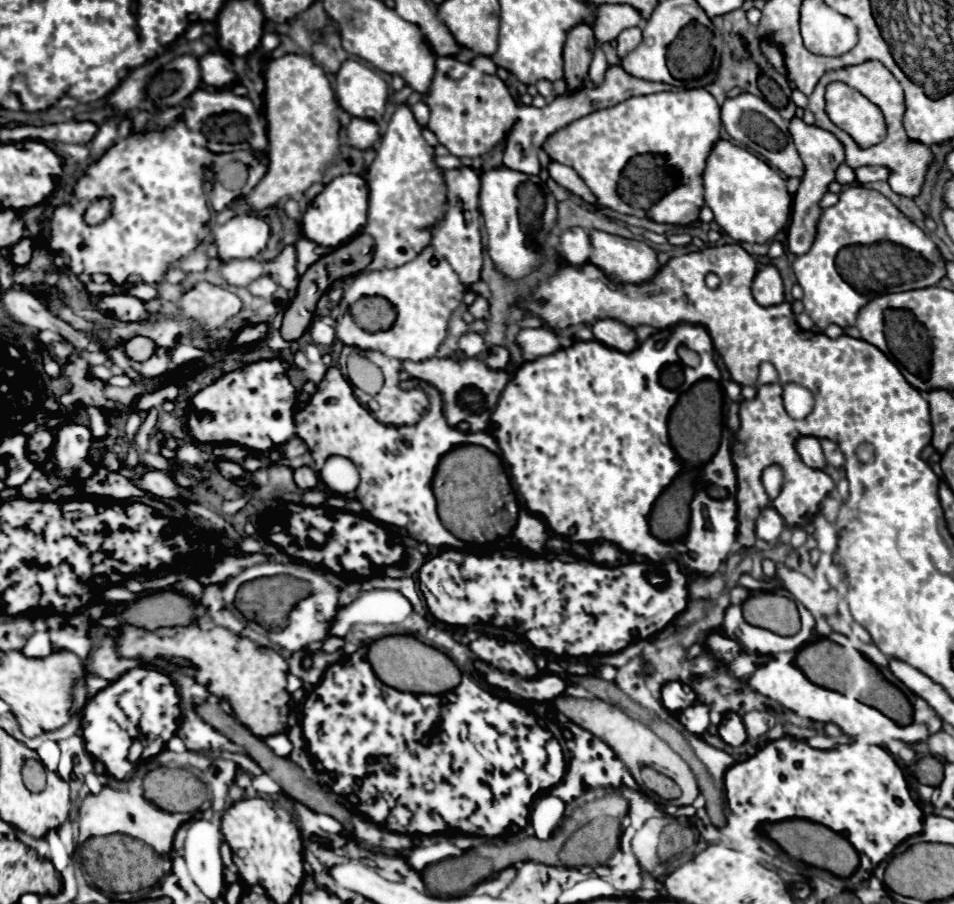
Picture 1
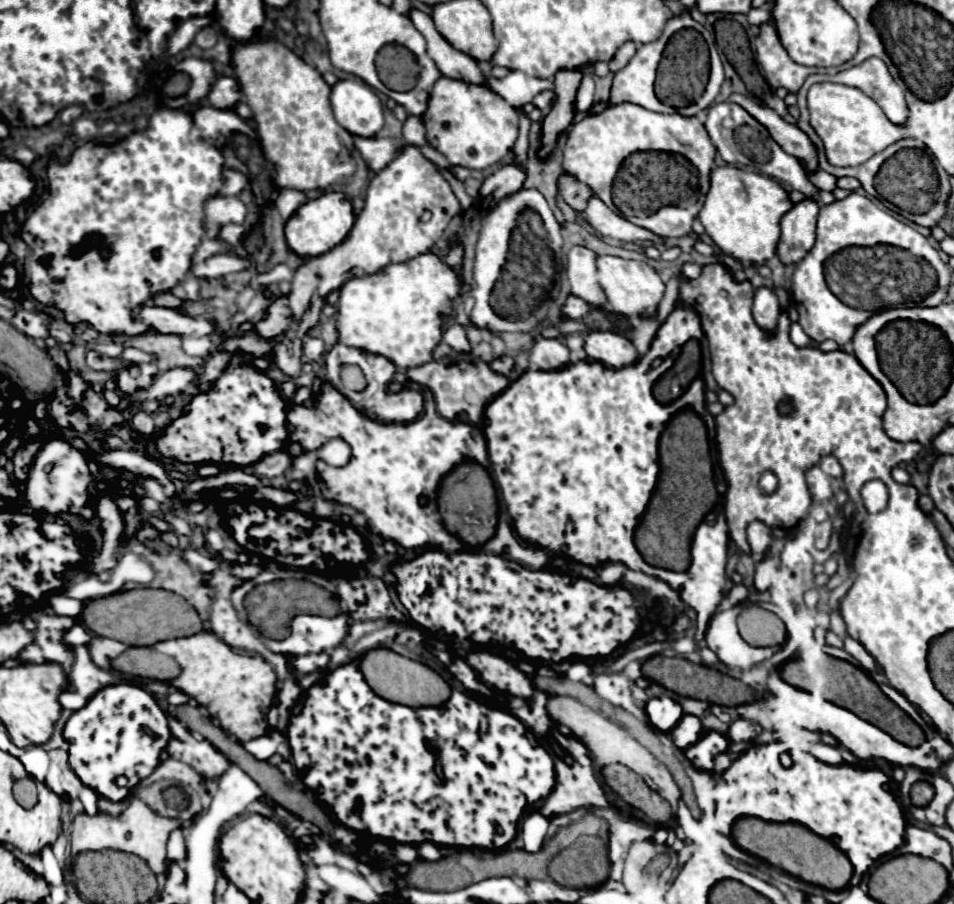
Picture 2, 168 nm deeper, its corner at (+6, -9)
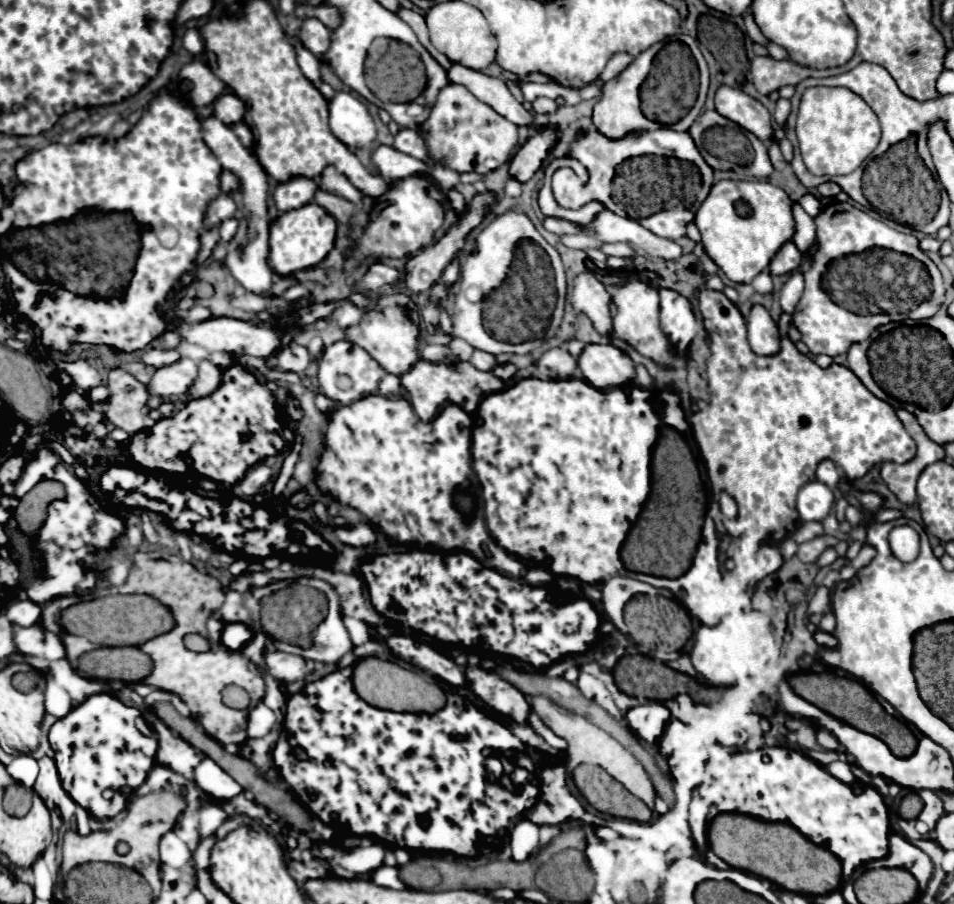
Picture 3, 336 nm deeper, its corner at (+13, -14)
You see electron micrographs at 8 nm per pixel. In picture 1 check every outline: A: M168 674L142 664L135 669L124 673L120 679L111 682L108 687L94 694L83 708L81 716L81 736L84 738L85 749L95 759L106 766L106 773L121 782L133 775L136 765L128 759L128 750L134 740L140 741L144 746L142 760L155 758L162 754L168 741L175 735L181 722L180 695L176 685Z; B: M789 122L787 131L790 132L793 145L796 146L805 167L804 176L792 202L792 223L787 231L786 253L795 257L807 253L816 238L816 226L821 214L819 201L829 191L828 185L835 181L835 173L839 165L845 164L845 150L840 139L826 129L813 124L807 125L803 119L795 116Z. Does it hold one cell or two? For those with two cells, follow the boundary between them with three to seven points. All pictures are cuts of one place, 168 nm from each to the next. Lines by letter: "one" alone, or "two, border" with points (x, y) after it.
A: one
B: one

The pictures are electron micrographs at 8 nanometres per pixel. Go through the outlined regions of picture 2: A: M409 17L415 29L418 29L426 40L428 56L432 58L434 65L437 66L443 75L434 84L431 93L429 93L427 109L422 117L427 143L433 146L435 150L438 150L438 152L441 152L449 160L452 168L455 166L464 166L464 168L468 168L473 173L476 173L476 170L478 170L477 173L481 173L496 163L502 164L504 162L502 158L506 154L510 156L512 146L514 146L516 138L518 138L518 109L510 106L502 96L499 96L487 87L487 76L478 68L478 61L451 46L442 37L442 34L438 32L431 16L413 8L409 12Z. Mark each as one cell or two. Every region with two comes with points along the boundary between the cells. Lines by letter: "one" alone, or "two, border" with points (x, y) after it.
A: two, border (443, 76), (465, 81), (486, 86)

